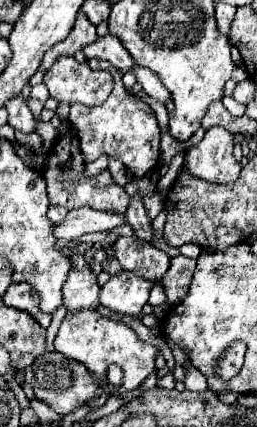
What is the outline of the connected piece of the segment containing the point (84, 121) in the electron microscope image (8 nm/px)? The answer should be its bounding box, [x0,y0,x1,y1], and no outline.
[68,59,160,177]

